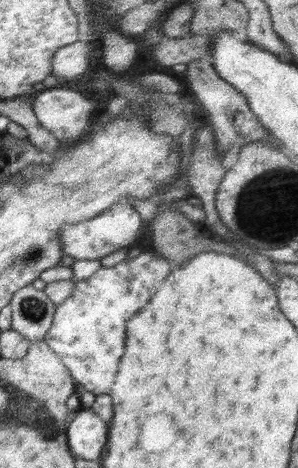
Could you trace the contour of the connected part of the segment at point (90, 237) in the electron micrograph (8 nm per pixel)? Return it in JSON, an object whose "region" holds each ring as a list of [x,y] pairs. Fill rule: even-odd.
{"region":[[[119,202],[98,216],[80,224],[66,224],[59,232],[63,254],[75,259],[101,259],[116,250],[132,247],[142,229],[140,214],[128,202]]]}

